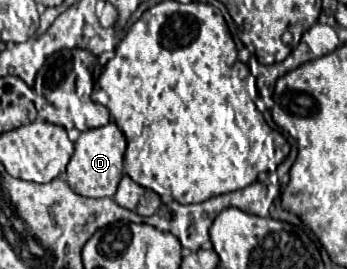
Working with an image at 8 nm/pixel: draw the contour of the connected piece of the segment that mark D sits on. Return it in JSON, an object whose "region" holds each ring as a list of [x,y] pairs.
{"region":[[[110,122],[106,126],[80,132],[74,146],[76,146],[76,150],[68,162],[70,188],[76,194],[88,196],[88,198],[114,196],[118,182],[122,178],[122,160],[124,160],[124,150],[126,150],[126,138],[124,138],[122,130],[114,122]]]}

